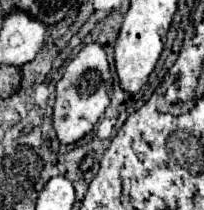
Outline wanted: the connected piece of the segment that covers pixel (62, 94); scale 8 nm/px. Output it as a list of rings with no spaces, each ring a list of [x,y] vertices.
[[[86,44],[76,58],[70,60],[62,78],[56,84],[56,104],[54,104],[54,132],[60,144],[74,144],[92,132],[98,118],[110,104],[112,94],[112,74],[108,68],[106,52],[100,44]]]

